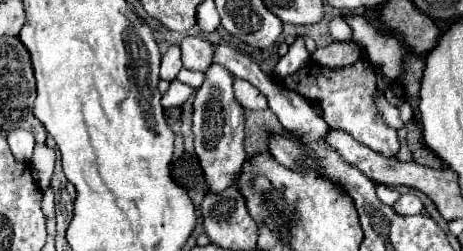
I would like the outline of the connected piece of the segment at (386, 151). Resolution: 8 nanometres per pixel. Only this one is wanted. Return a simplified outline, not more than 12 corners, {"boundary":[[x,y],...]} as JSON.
{"boundary":[[308,59],[280,87],[322,109],[330,129],[384,157],[400,151],[376,109],[370,63]]}

